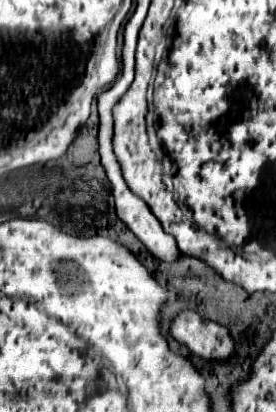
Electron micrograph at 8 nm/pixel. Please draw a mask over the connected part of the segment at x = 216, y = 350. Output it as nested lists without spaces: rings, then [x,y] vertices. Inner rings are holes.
[[[193,310],[181,312],[175,318],[171,334],[193,354],[205,360],[225,362],[235,354],[235,342],[229,334],[229,328],[211,320],[201,320],[201,316]]]

